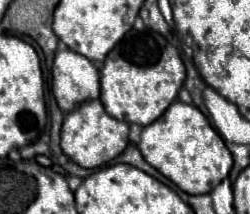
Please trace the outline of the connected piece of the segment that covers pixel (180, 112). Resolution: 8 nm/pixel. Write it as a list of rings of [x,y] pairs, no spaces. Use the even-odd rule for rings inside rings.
[[[175,100],[161,118],[145,126],[141,132],[139,150],[155,170],[159,170],[187,194],[211,192],[223,178],[227,178],[233,166],[231,152],[207,116],[197,106],[185,104],[181,100]]]

